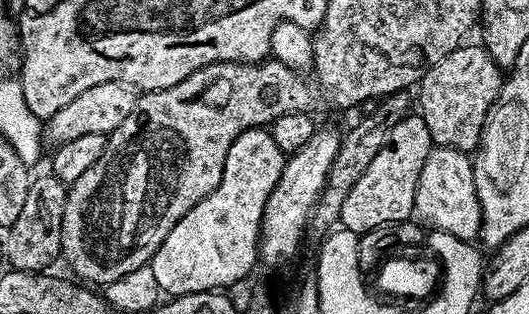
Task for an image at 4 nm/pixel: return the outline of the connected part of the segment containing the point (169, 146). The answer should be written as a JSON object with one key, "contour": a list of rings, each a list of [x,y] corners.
{"contour":[[[277,60],[213,62],[192,72],[192,76],[180,80],[180,84],[172,84],[172,88],[143,93],[139,97],[136,108],[125,118],[124,124],[120,124],[120,128],[116,128],[107,137],[104,156],[100,156],[100,160],[96,160],[96,164],[92,164],[92,168],[88,168],[88,172],[84,172],[84,176],[80,176],[80,180],[69,183],[62,217],[61,257],[64,262],[66,258],[67,264],[79,274],[77,277],[86,284],[115,282],[120,280],[120,276],[128,276],[128,272],[136,272],[136,268],[147,265],[160,248],[160,244],[164,244],[164,236],[168,236],[168,232],[172,232],[172,228],[176,228],[176,224],[180,224],[180,220],[184,220],[184,216],[188,216],[188,212],[192,212],[192,208],[196,208],[196,204],[200,204],[200,200],[204,200],[204,196],[208,196],[218,187],[224,176],[224,160],[228,160],[228,148],[232,144],[232,140],[236,140],[236,136],[240,136],[240,132],[269,127],[270,123],[276,120],[276,116],[288,116],[288,112],[300,112],[309,107],[308,104],[313,100],[314,94],[310,91],[309,84],[302,78],[305,77],[299,71],[288,68],[283,62]]]}

